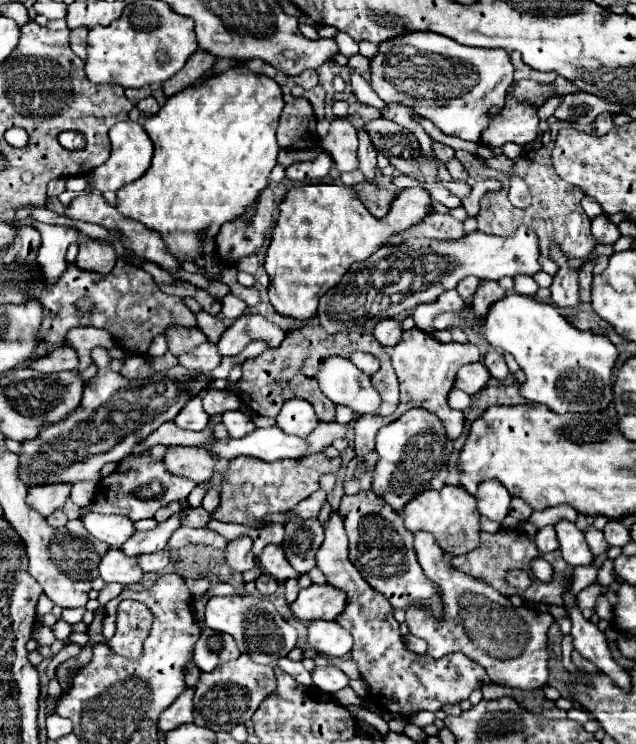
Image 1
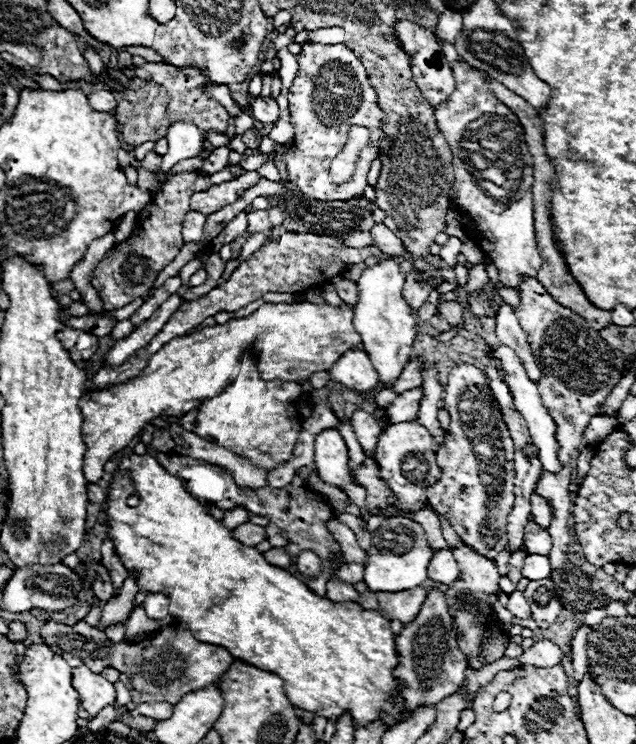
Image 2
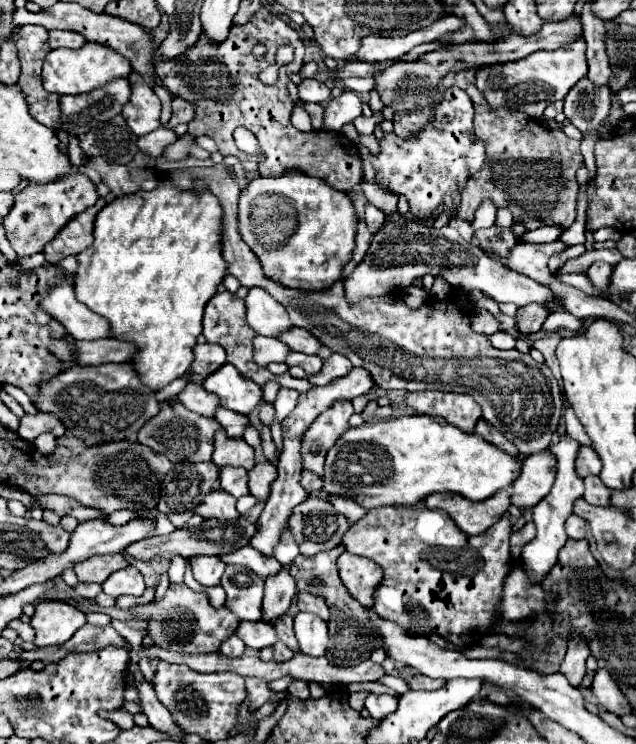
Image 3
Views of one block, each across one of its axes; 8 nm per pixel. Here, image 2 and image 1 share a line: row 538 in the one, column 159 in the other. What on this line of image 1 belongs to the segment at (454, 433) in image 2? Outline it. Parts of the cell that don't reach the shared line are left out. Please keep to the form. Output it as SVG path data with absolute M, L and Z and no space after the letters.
M144 454L138 458L128 456L118 464L118 468L110 476L100 480L100 484L96 488L94 502L86 508L80 508L78 518L84 518L88 512L98 512L98 514L106 514L106 516L108 514L124 514L134 522L142 520L142 518L152 518L156 514L156 510L166 506L168 502L174 502L174 500L186 502L186 498L190 496L190 492L196 486L198 484L192 484L190 480L180 480L178 476L168 474L164 468L164 462L154 462L150 458L150 454Z

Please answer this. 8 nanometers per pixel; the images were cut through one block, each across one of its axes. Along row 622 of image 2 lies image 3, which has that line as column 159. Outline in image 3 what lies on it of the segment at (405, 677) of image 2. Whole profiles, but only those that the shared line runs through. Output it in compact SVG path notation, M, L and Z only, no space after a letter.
M168 400L168 404L164 404L160 412L138 430L138 442L144 446L150 446L154 452L164 454L174 464L176 462L208 462L212 456L212 440L218 426L220 424L214 418L188 412L180 402Z

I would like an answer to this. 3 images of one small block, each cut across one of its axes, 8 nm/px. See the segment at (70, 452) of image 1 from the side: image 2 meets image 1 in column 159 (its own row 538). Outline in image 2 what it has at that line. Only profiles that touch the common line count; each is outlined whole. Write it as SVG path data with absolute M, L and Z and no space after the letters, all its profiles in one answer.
M394 516L384 518L382 524L372 532L372 548L366 552L368 564L364 582L372 592L400 592L400 590L412 590L416 586L422 586L426 582L426 568L432 560L434 550L426 542L426 532L422 526L414 526L410 518Z

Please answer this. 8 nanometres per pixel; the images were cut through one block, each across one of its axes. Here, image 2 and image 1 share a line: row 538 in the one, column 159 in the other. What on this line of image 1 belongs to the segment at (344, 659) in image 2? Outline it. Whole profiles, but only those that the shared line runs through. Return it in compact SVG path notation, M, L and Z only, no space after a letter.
M234 68L220 76L212 76L208 84L194 84L192 88L168 98L160 112L144 122L144 130L154 142L152 164L140 180L116 192L116 210L158 232L170 254L180 264L196 262L202 256L200 238L214 240L220 226L240 218L266 188L268 174L276 166L276 156L280 152L276 128L282 108L284 100L280 86L272 78L254 74L246 68Z

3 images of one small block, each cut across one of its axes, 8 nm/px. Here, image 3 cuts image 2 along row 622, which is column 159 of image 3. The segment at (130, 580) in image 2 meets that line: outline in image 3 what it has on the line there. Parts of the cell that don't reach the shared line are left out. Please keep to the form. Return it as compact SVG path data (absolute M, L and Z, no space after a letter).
M146 82L132 84L132 94L122 108L122 116L136 136L148 134L160 126L160 100Z

